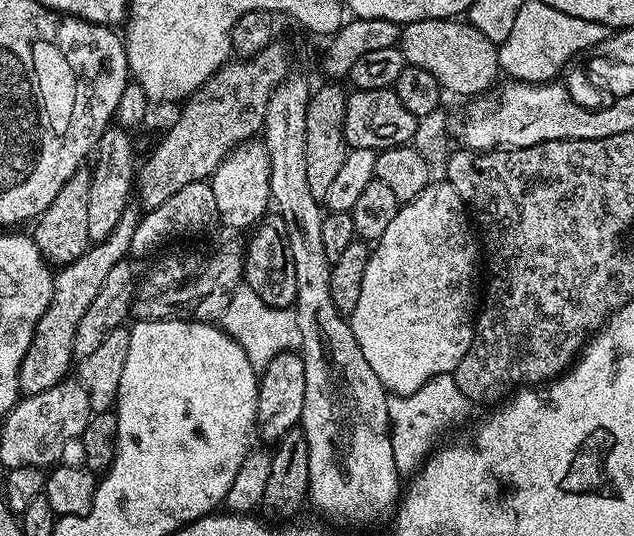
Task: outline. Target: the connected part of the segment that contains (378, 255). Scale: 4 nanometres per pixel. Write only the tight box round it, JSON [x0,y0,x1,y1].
[348,180,480,396]

